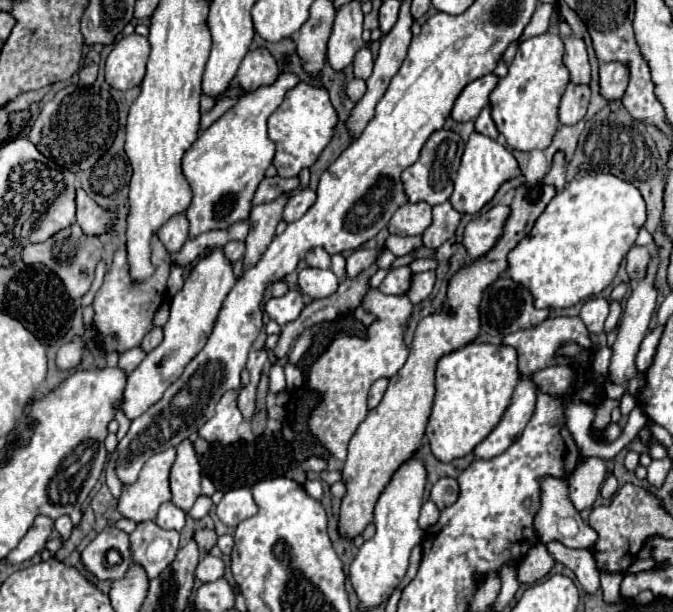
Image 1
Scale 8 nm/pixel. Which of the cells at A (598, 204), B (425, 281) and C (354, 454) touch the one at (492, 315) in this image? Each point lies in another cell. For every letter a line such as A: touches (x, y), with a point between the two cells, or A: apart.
A: touches (529, 291)
B: apart
C: touches (481, 298)

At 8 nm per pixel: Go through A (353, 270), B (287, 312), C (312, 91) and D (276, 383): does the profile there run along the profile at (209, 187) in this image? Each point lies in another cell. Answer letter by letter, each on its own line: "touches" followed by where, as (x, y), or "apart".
A: apart
B: apart
C: touches (271, 114)
D: apart

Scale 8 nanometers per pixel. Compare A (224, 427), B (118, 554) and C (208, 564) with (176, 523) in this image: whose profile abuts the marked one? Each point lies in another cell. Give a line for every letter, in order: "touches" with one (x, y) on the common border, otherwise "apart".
A: apart
B: apart
C: apart

